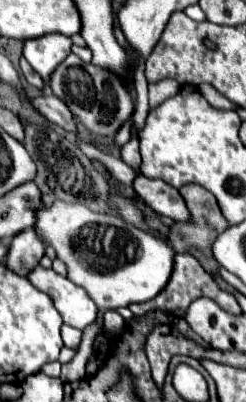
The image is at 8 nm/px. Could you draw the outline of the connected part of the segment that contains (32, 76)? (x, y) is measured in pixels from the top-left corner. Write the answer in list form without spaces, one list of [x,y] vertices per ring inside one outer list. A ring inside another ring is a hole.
[[[21,57],[21,73],[25,75],[25,79],[27,79],[27,83],[31,83],[33,87],[37,87],[37,89],[43,89],[43,79],[41,79],[41,75]]]

